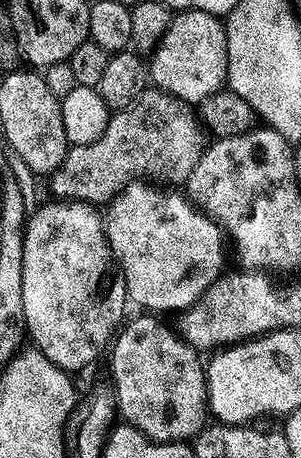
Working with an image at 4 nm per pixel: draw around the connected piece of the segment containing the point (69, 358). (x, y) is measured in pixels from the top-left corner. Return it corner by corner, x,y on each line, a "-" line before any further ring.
50,202
30,213
23,233
23,322
30,343
49,362
76,374
87,368
112,343
117,329
124,323
123,311
129,308
125,278
113,263
107,241
105,220
96,205
82,202

